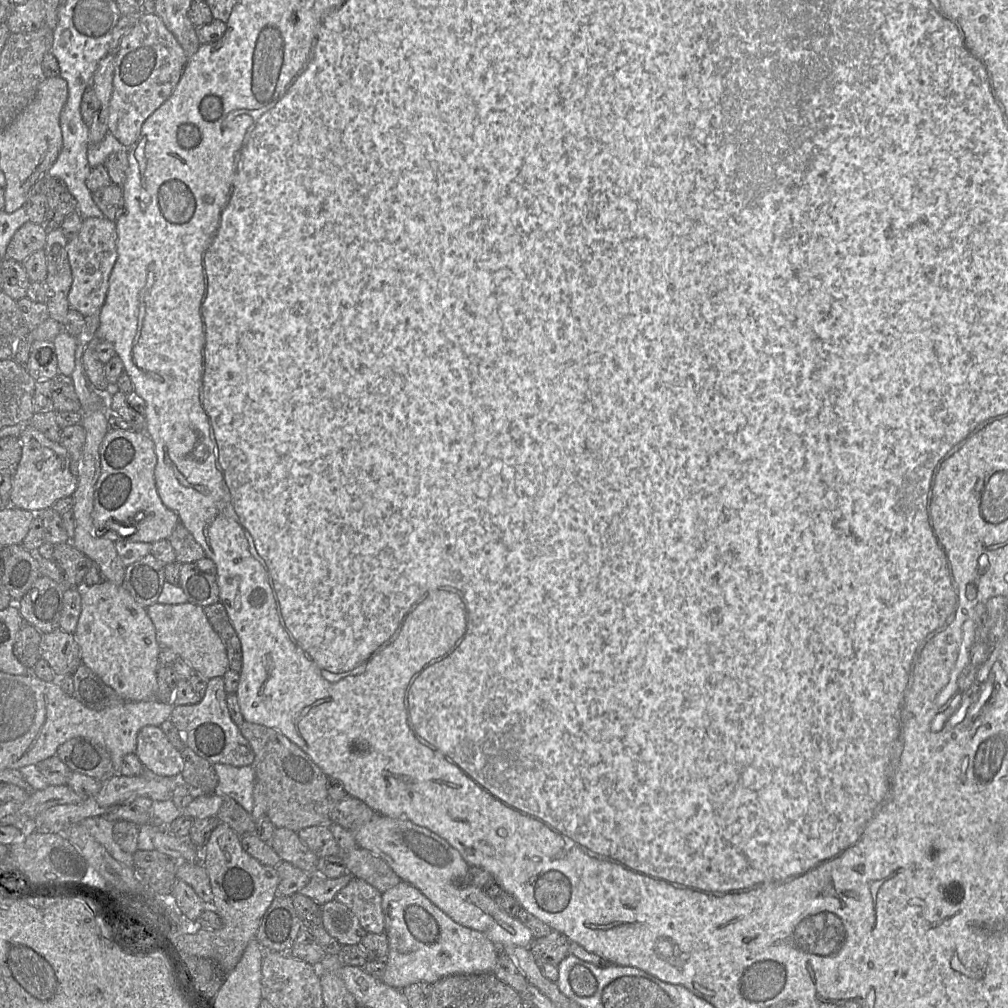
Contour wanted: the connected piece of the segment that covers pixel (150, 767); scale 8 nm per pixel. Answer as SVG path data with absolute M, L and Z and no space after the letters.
M145 726L139 731L135 754L143 767L157 776L176 776L184 767L181 753L171 744L160 726Z

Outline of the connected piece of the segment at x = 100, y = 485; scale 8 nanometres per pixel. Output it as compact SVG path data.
M108 431L100 446L100 476L94 491L92 522L96 535L113 542L149 544L169 538L179 517L160 499L155 481L156 463L154 442L145 431Z

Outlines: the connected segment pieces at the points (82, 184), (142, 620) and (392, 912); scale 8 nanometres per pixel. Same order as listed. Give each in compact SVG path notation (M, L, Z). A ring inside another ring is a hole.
M75 104L71 105L70 114L63 115L60 118L60 127L62 131L62 148L61 151L48 170L48 175L55 178L60 178L66 184L70 193L77 201L77 211L83 219L90 217L104 217L104 214L95 204L92 192L86 185L86 179L91 171L91 166L88 162L87 152L89 148L89 127L83 121L81 113L76 114Z
M110 581L84 587L81 590L81 614L73 633L80 649L82 664L93 671L126 702L138 702L154 698L157 690L157 671L161 645L147 609L138 604L123 587Z
M401 881L382 893L389 955L381 980L396 989L424 982L433 984L451 975L491 973L500 948L481 932L462 926L411 884Z

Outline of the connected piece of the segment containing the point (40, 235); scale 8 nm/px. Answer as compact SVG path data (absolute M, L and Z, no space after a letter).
M31 221L24 223L10 240L6 258L23 262L32 253L44 250L48 230L43 224L36 224Z

